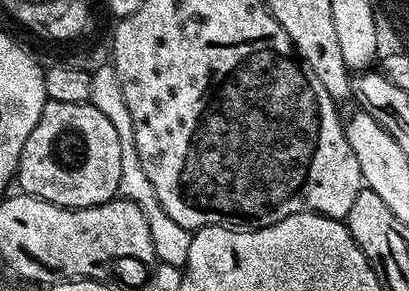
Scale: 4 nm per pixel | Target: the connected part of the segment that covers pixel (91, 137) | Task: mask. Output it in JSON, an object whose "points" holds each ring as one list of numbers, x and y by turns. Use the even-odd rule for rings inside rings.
{"points":[[48,101,41,111,41,119,37,119,37,127,33,127,29,139,25,139,25,147,19,156,17,185,18,181,22,192,67,209,84,209,112,200,118,194,121,183,121,139,117,139,117,130,95,105,88,102]]}

